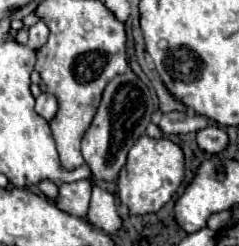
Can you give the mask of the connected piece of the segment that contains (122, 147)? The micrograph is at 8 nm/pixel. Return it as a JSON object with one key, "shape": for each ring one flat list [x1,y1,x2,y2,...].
{"shape":[[132,73,116,75,104,89,102,103,94,115,92,125,84,133,82,139,82,157,92,171,92,177,98,181,114,181,120,169,126,165,126,155,130,147,140,139,146,131,154,105,148,87]]}

